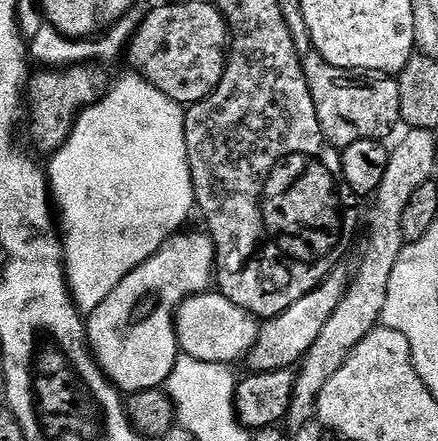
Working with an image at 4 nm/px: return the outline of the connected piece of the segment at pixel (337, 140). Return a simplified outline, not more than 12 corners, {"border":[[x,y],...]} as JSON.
{"border":[[303,57],[320,128],[337,150],[383,141],[400,81],[356,88],[354,70]]}

